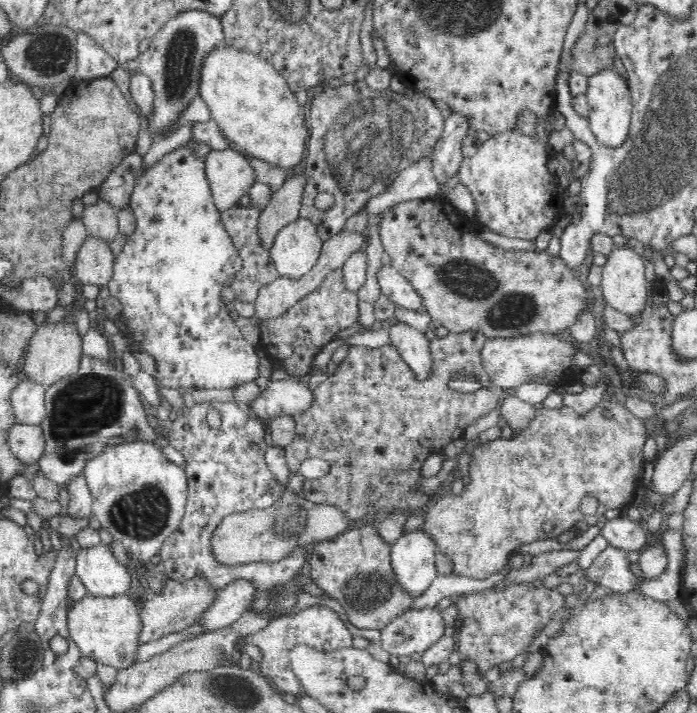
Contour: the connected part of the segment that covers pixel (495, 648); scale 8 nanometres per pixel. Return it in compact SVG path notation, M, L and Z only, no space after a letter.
M532 584L510 585L504 592L474 592L457 597L454 603L459 610L458 650L461 656L473 656L480 670L486 672L493 666L507 668L520 654L528 653L536 636L553 618L556 610L562 609L565 598L556 589L539 589Z

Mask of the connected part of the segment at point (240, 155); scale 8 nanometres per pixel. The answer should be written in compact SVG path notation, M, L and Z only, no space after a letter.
M230 145L224 150L211 150L205 157L213 199L220 210L226 210L232 204L238 203L244 194L249 194L256 182L256 170L250 165L246 153Z

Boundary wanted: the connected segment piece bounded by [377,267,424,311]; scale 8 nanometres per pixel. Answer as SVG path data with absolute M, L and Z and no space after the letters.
M393 267L380 268L377 280L382 294L385 294L400 309L421 311L424 309L423 298L418 294L408 279Z

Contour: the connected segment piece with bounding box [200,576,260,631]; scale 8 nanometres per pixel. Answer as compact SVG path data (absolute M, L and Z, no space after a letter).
M238 576L232 578L220 592L220 598L212 610L203 614L200 622L203 622L210 631L226 624L232 624L241 614L244 614L254 603L258 594L257 583L252 578Z

